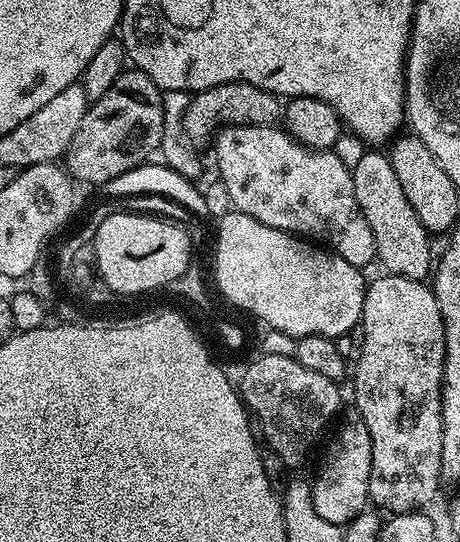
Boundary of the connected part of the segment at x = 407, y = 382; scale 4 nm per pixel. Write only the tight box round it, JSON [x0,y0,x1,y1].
[351,275,444,513]

